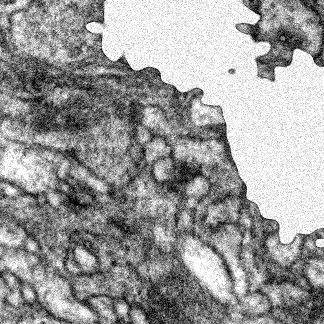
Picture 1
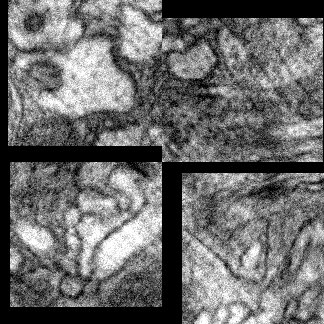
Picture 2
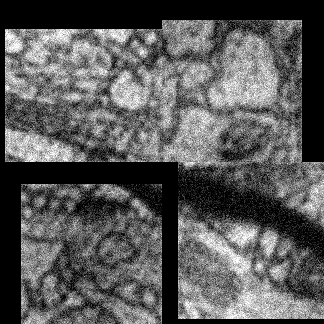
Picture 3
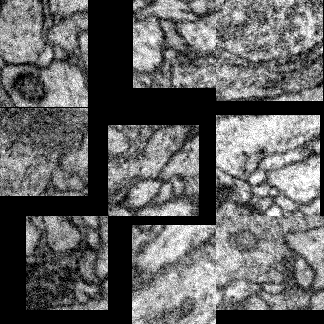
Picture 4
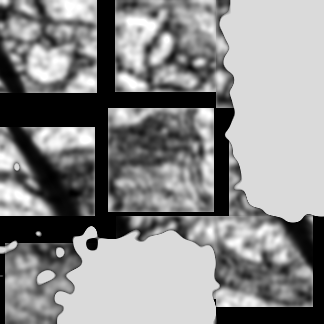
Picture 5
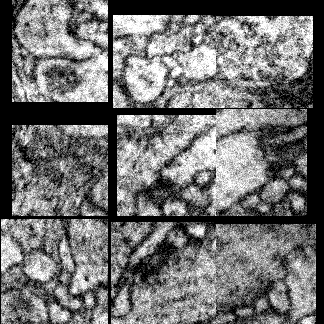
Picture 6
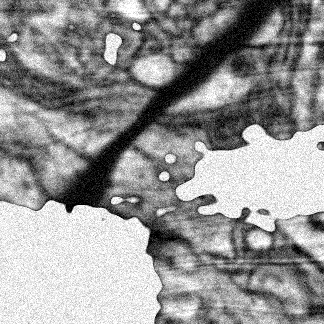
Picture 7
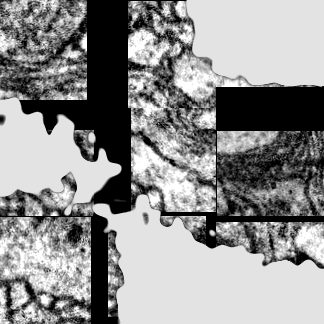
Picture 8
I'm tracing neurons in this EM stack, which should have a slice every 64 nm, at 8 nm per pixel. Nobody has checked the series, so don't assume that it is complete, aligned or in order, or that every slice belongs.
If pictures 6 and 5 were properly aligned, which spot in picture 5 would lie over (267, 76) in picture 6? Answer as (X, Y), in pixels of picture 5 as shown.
(266, 252)

